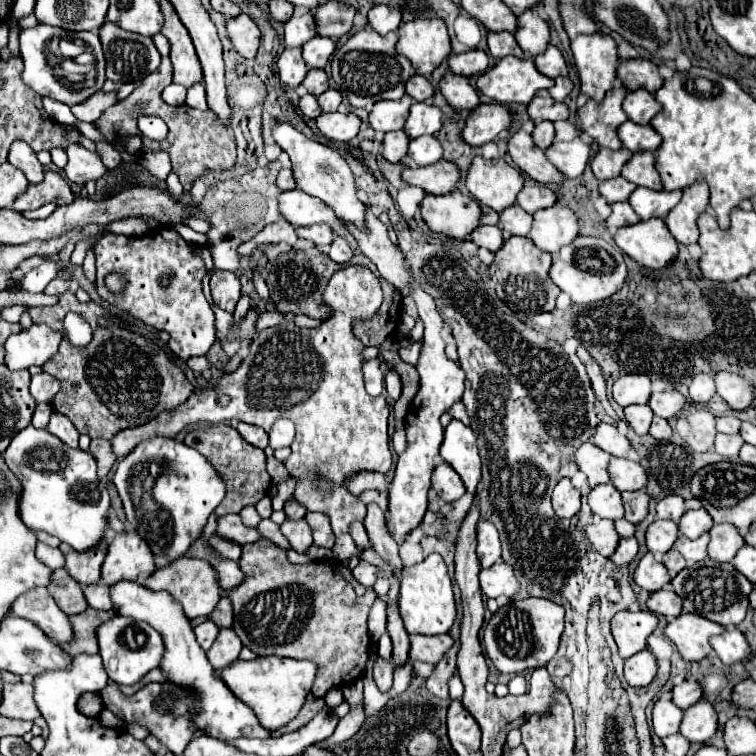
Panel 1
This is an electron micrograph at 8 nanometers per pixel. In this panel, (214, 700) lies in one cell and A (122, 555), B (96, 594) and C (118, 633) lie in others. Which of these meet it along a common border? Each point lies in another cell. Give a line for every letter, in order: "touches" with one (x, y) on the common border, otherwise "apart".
A: touches (125, 580)
B: touches (110, 598)
C: touches (153, 629)

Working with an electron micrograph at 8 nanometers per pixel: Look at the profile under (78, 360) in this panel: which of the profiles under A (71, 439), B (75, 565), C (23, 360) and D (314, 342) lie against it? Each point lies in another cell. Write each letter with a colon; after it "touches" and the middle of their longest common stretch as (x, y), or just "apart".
A: touches (69, 419)
B: apart
C: touches (55, 354)
D: touches (154, 417)

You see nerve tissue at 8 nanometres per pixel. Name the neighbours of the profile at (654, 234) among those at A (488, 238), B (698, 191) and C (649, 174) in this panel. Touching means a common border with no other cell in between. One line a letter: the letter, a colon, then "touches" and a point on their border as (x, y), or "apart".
A: apart
B: touches (671, 232)
C: apart

